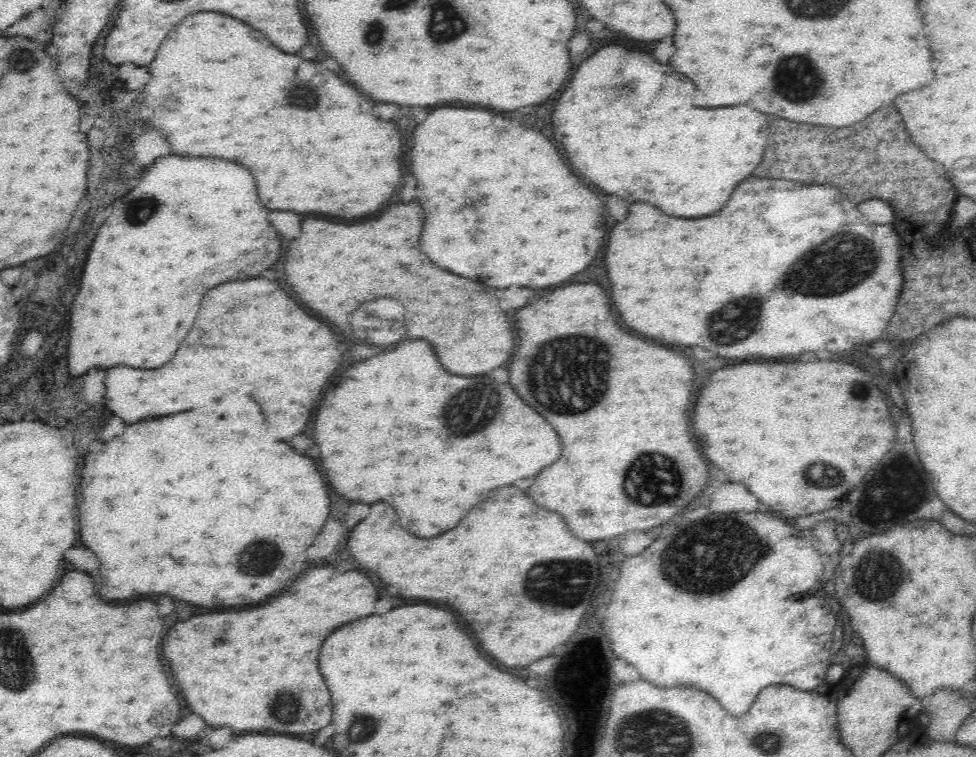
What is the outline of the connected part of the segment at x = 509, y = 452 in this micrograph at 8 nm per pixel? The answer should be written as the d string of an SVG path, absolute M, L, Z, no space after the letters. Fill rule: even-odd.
M426 340L402 342L388 352L346 368L342 380L326 390L326 396L318 406L318 416L314 418L314 430L316 442L322 450L322 470L326 472L332 488L354 502L372 504L384 500L392 504L402 520L402 528L420 538L438 536L454 528L472 510L472 506L486 498L490 490L534 476L542 468L554 464L562 454L562 444L554 428L534 408L524 404L510 384L498 384L490 376L466 378L446 372L434 354L434 348ZM518 402L520 424L516 426Z

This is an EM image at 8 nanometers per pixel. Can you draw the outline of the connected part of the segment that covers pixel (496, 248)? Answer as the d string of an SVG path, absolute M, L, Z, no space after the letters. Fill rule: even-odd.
M436 108L428 114L428 118L414 128L414 146L412 146L412 174L418 180L418 200L424 206L426 220L424 230L420 236L422 252L440 268L446 268L458 276L478 280L490 288L508 288L508 286L526 286L526 288L546 288L560 282L566 282L574 274L580 274L584 268L590 266L590 262L596 258L598 250L602 248L604 236L608 232L604 224L606 208L596 198L596 194L580 184L580 180L570 172L568 166L564 166L562 158L558 156L556 148L536 130L526 130L522 126L514 126L512 120L488 112L488 110L472 110L472 108Z

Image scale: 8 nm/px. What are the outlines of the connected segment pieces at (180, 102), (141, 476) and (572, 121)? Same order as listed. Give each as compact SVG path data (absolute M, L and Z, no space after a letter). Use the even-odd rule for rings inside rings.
M218 12L192 14L192 16L184 18L180 24L176 24L176 28L162 42L160 52L156 54L154 62L148 66L152 80L144 88L144 96L146 96L144 104L154 108L154 118L150 124L160 128L162 134L168 136L166 142L172 146L174 154L180 154L180 156L214 156L214 158L234 160L234 162L246 166L252 172L252 176L256 178L260 202L270 210L292 210L292 212L300 212L300 214L304 214L304 212L338 214L340 218L358 218L358 216L366 216L366 214L380 210L382 208L380 204L388 202L400 184L400 132L398 132L396 124L380 120L380 118L372 118L370 102L364 100L364 106L360 108L360 94L356 92L356 88L348 86L334 72L322 68L322 64L316 64L316 76L314 78L302 80L302 74L296 74L298 62L300 62L298 56L278 50L258 30L254 30L252 26L248 26L248 24L244 24L232 16L218 14ZM344 192L348 194L348 212L340 212L340 208L334 208L334 206L344 206Z
M244 396L244 402L238 398L236 408L232 408L232 416L224 416L224 432L252 432L252 448L240 448L240 444L210 444L210 412L208 408L192 408L188 412L178 412L176 416L160 416L152 420L142 420L136 424L128 424L124 434L112 438L102 446L100 452L88 454L84 458L82 468L82 480L80 480L80 540L86 548L92 548L92 552L100 560L100 580L98 580L98 592L104 594L102 598L130 598L136 594L168 594L176 596L180 600L186 600L190 604L198 606L240 606L240 604L252 604L260 602L274 592L282 590L290 584L290 580L296 580L304 574L306 566L306 548L312 546L316 534L322 530L328 514L330 514L330 498L326 482L322 480L318 468L314 462L296 450L292 450L288 444L282 444L280 440L272 440L268 432L264 432L264 416L260 416L260 408Z
M604 46L600 50L596 50L590 58L586 58L570 76L558 106L552 114L552 128L554 128L554 136L556 140L566 148L568 160L572 162L572 166L586 178L590 178L594 184L598 184L600 190L604 190L606 194L616 194L626 202L650 202L656 208L660 208L666 214L676 214L680 218L700 218L702 216L710 216L714 212L718 212L726 200L730 198L734 186L738 182L742 182L744 178L748 178L752 174L752 170L762 162L762 152L766 146L766 138L768 138L768 122L766 116L758 110L754 110L752 106L730 106L730 108L696 108L696 104L692 104L694 98L694 84L690 84L688 80L684 80L682 74L676 74L674 70L670 70L668 64L658 64L650 54L638 52L638 50L626 50L624 46Z

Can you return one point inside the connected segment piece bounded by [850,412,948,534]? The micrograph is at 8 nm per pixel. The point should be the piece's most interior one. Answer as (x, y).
(903, 483)

